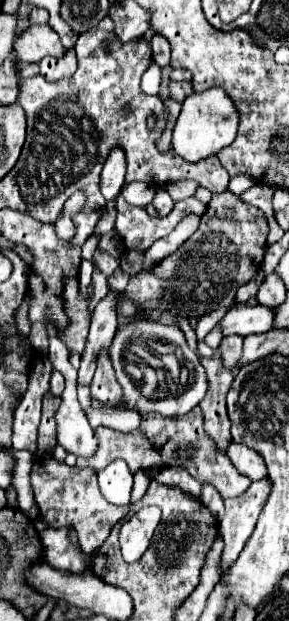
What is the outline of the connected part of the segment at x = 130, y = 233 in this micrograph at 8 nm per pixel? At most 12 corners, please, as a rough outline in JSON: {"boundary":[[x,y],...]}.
{"boundary":[[117,197],[115,230],[125,248],[149,248],[187,214],[203,214],[195,198],[177,202],[167,218]]}

